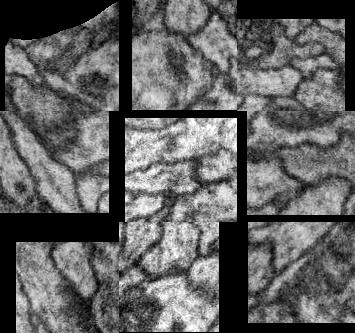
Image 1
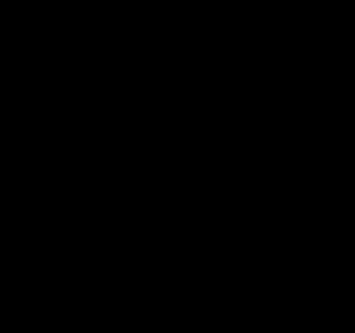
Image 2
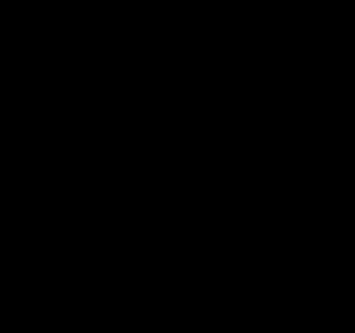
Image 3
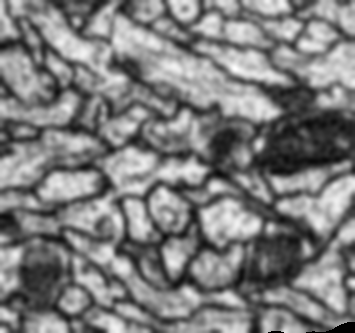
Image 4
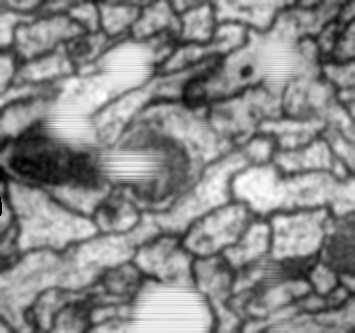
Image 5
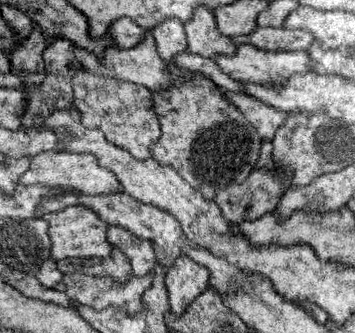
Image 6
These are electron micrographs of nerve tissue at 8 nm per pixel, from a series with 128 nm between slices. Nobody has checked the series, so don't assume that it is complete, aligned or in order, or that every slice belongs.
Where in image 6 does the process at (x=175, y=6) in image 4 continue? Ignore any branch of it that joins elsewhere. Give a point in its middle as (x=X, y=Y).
(x=172, y=38)

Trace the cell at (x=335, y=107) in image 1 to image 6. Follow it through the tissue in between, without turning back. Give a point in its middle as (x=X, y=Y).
(x=337, y=29)

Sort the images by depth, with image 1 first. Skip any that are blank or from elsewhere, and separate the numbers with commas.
1, 4, 5, 6

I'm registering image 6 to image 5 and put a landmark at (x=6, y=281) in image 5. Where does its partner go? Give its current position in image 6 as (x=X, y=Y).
(x=352, y=285)

